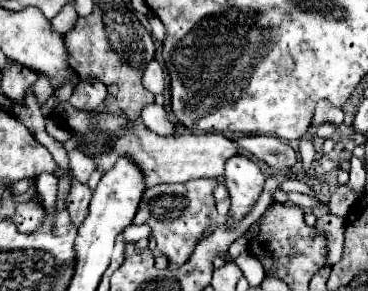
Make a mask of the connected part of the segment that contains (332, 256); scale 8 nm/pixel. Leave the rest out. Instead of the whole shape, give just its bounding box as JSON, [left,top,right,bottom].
[315,215,345,265]

